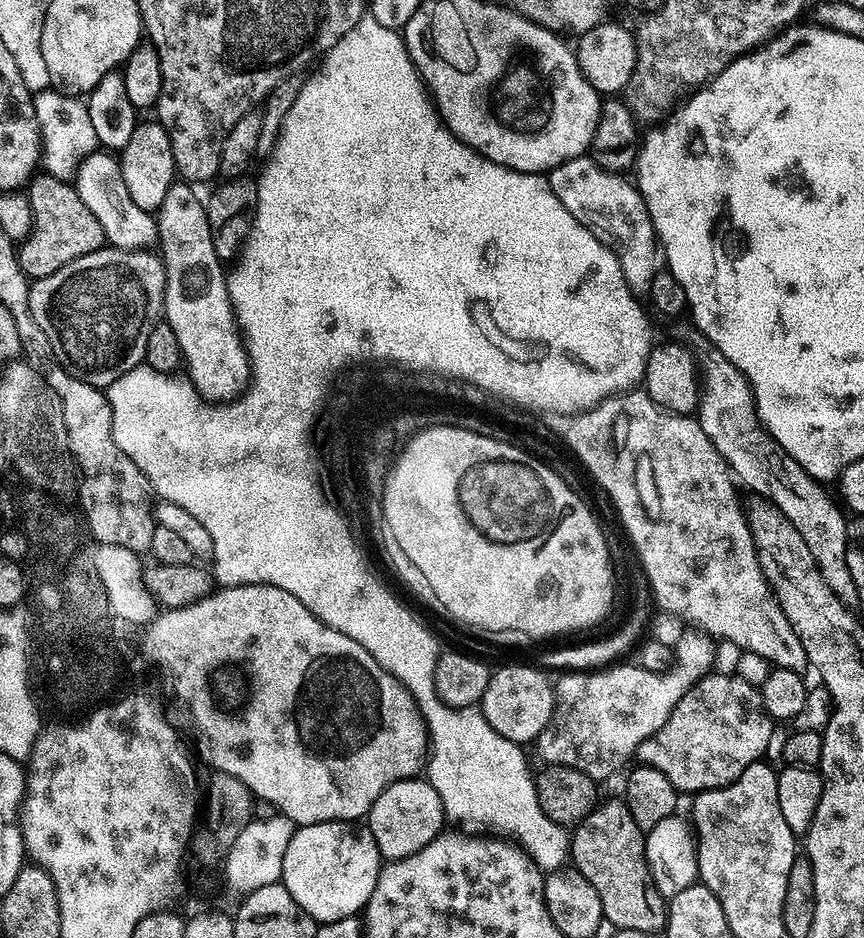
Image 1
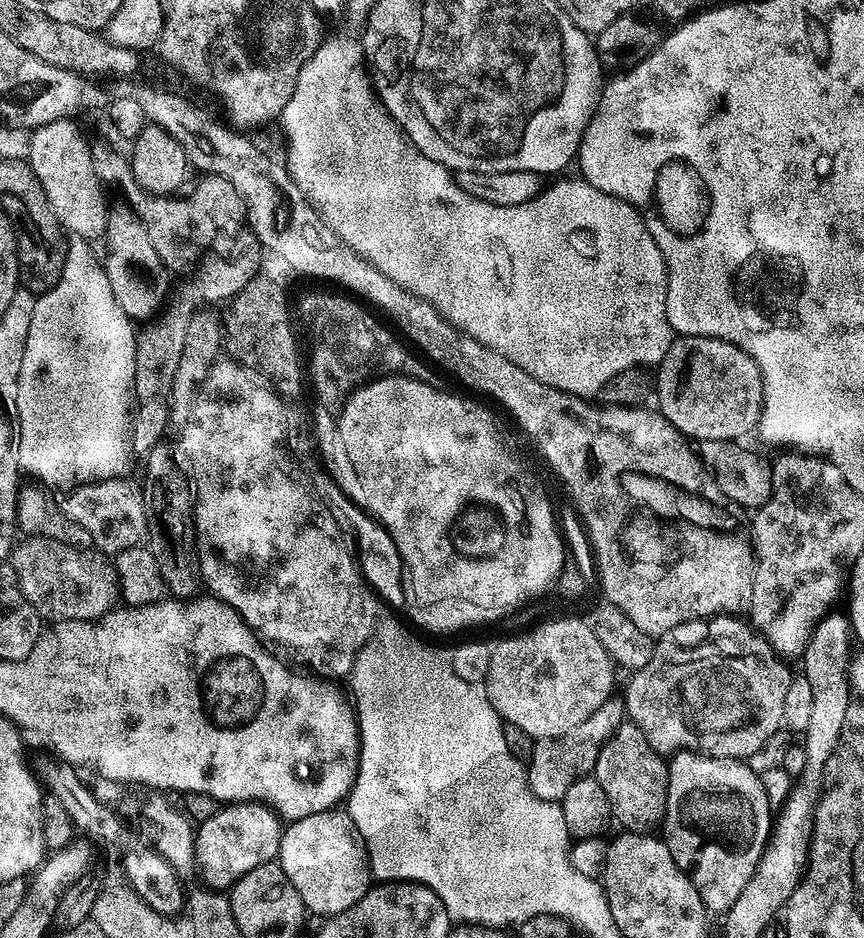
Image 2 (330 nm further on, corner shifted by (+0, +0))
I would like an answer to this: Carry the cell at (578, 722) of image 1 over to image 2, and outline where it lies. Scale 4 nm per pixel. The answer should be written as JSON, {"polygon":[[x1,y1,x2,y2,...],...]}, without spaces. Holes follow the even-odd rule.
{"polygon":[[613,698,569,733,560,735,556,739,537,741,533,745,532,755,529,756,526,764,528,789,540,801,559,803,574,782,595,771,602,746,609,737,616,733,616,727,625,723,625,720,626,713,623,703,619,699]]}

